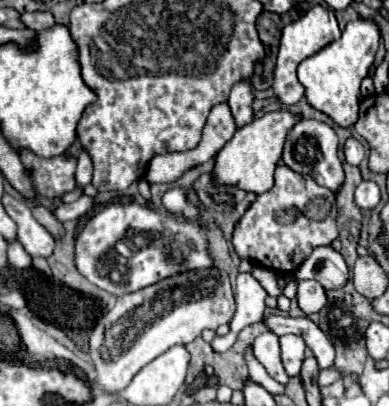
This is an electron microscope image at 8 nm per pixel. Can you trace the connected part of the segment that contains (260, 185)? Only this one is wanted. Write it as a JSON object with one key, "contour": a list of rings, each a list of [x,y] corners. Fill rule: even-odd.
{"contour":[[[268,112],[262,118],[256,118],[252,124],[236,130],[232,140],[228,140],[216,154],[216,162],[212,168],[212,184],[220,186],[236,186],[246,192],[264,194],[274,186],[274,168],[282,156],[282,146],[288,130],[298,122],[296,114],[290,112]]]}

